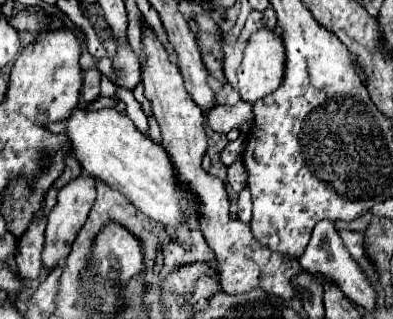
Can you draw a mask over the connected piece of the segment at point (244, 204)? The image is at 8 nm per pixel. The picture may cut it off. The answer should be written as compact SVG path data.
M247 187L239 193L239 219L243 219L245 223L249 223L251 219L251 195Z

